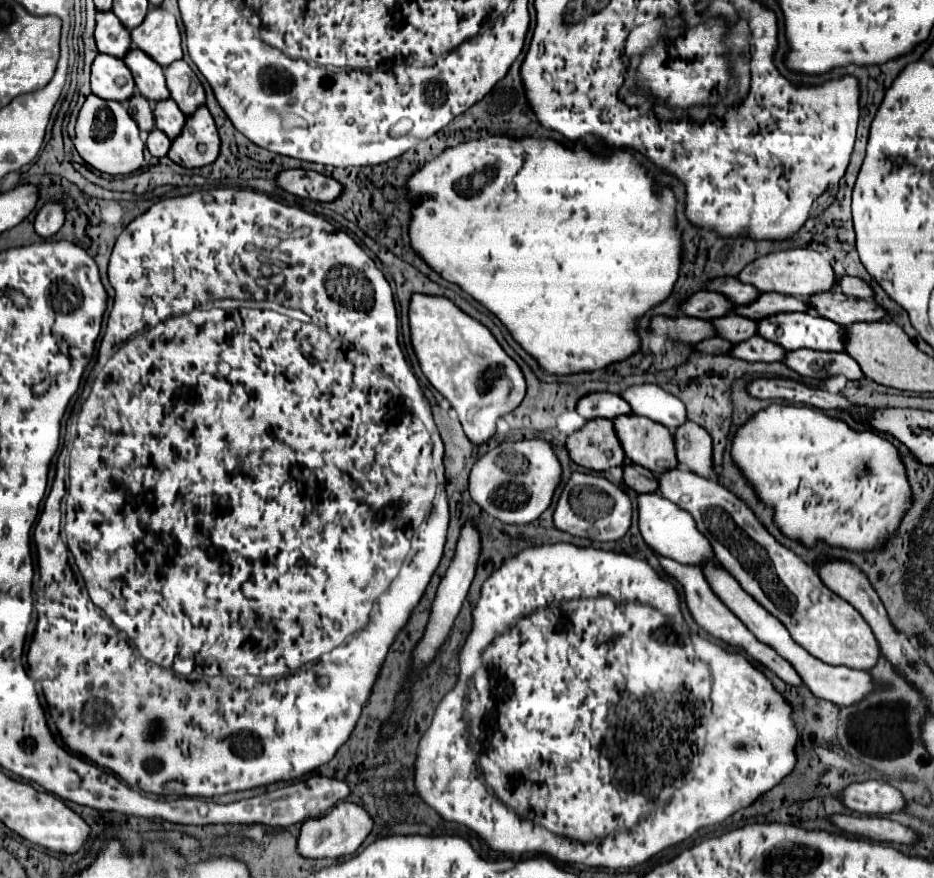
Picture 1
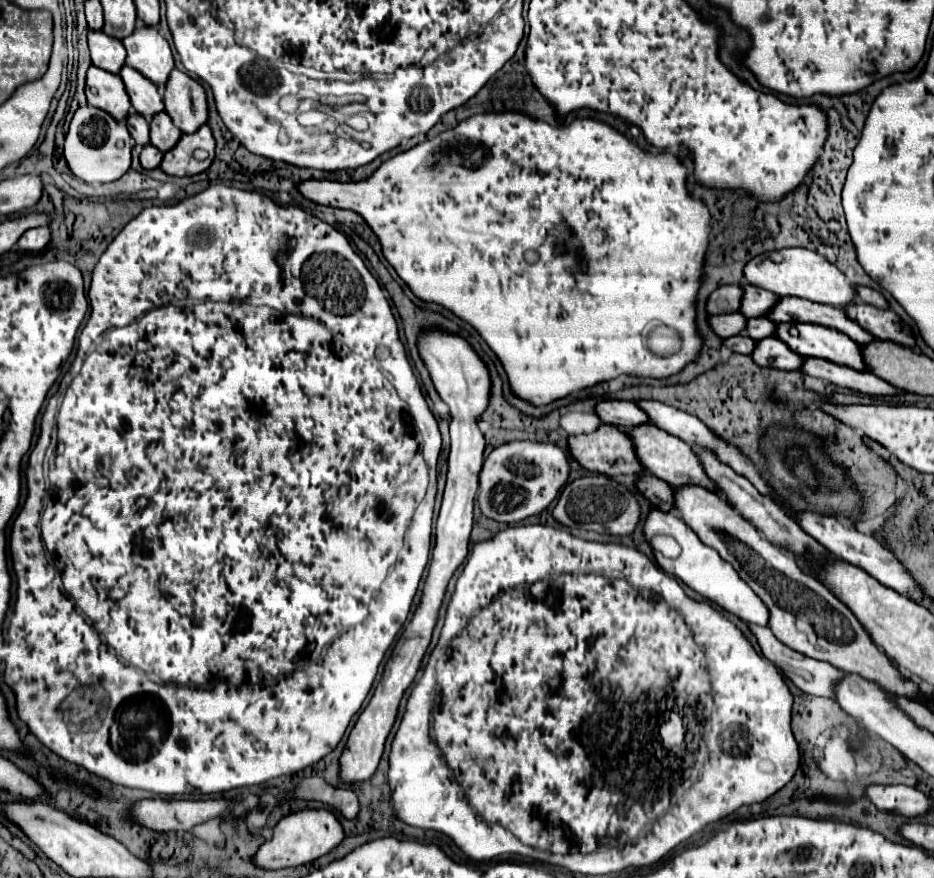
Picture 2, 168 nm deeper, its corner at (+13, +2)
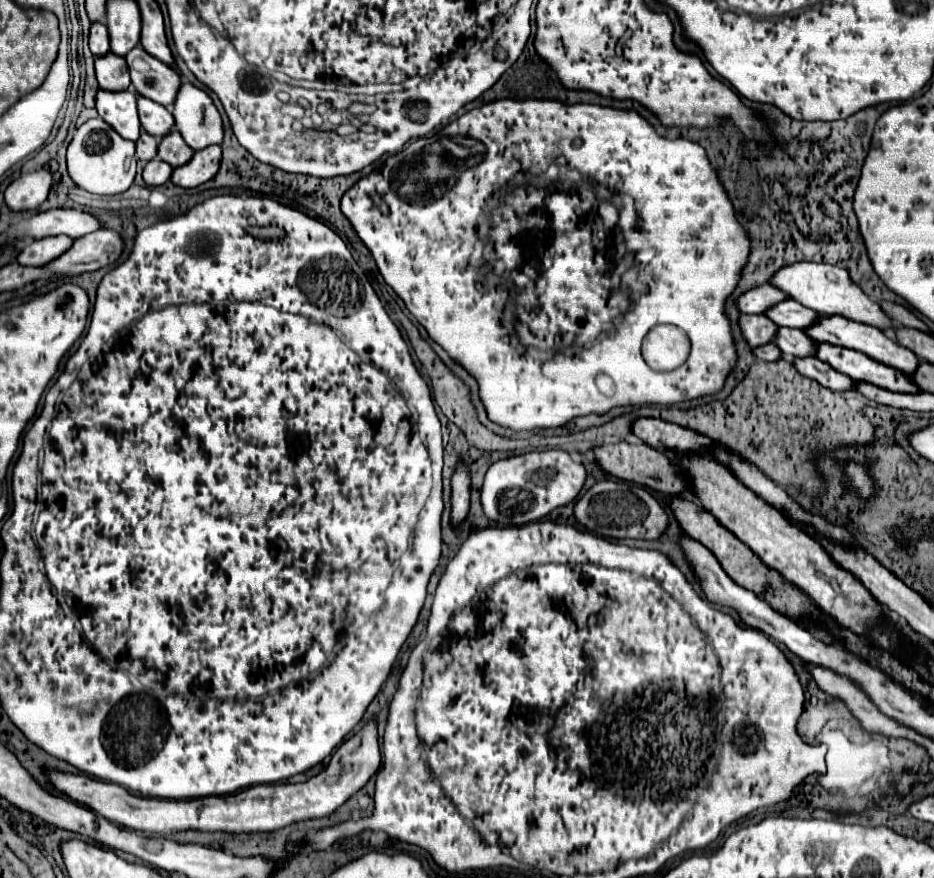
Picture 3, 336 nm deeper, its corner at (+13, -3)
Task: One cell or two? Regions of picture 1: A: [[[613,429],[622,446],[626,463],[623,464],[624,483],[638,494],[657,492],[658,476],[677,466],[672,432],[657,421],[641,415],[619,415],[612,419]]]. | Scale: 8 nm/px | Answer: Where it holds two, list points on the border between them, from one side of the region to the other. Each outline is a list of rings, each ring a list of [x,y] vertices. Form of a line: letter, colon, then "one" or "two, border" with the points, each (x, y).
A: two, border (626, 461), (644, 466), (657, 478)

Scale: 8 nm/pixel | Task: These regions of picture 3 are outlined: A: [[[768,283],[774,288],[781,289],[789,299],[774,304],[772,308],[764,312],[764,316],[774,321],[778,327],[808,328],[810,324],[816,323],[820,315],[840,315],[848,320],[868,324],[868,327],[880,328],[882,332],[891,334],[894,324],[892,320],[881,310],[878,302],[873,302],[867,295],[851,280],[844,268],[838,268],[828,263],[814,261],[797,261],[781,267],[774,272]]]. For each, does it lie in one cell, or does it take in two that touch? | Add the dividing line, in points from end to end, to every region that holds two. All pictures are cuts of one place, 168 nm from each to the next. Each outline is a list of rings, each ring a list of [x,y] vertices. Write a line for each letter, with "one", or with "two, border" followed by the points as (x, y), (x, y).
A: two, border (789, 299), (796, 300), (819, 315)

